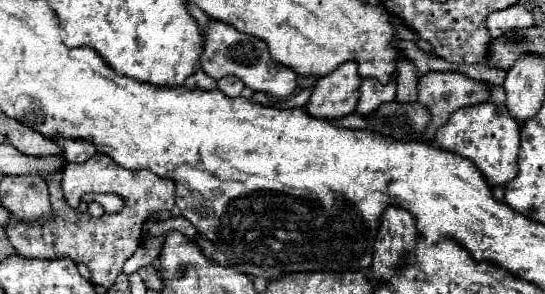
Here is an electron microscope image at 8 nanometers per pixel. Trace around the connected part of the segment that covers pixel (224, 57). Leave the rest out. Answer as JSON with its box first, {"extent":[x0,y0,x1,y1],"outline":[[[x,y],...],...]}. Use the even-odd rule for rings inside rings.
{"extent":[199,21,297,97],"outline":[[[211,21],[209,27],[203,31],[203,37],[205,37],[205,51],[201,55],[199,65],[213,79],[235,75],[253,91],[271,93],[275,97],[289,97],[297,89],[297,75],[293,73],[293,69],[283,67],[269,57],[265,41],[253,35],[239,33],[235,27],[219,21]]]}

